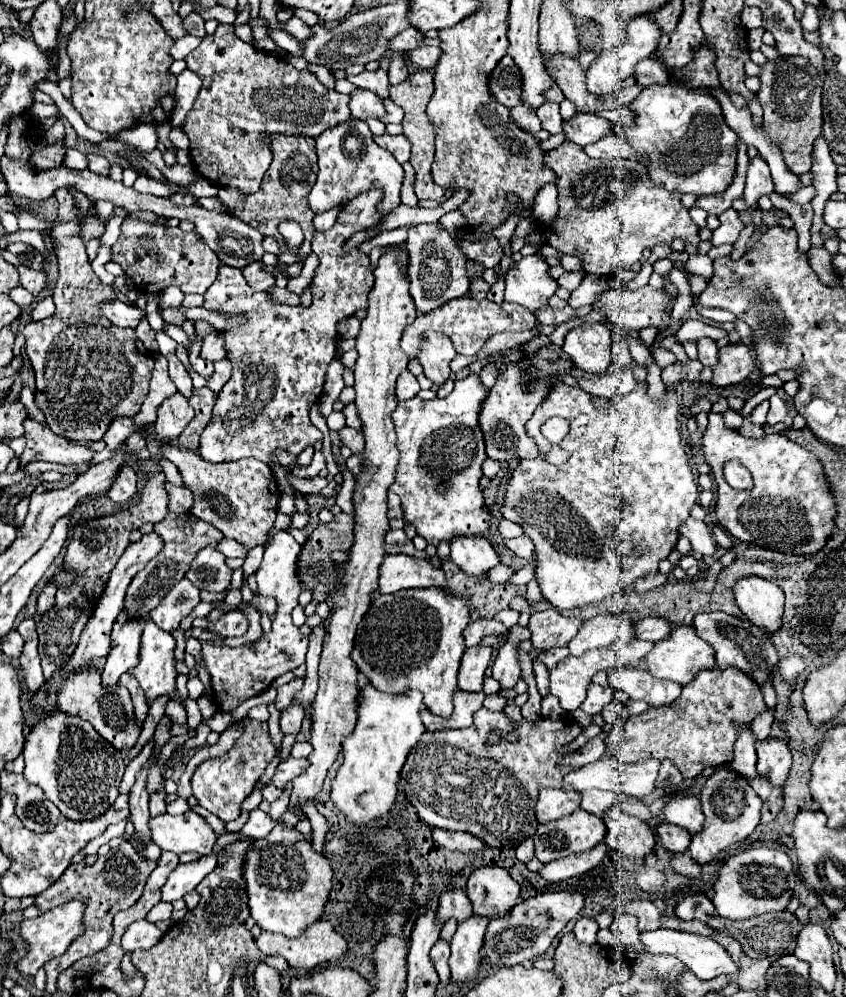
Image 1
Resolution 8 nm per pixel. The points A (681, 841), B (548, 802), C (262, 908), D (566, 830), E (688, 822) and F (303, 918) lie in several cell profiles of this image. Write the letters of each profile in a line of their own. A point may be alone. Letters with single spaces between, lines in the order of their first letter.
A
B
C F
D
E

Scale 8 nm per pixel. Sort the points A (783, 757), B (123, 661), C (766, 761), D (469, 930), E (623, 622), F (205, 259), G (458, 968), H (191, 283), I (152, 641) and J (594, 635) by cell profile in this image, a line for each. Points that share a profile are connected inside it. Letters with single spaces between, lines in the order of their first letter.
A C
B
D G
E J
F H
I

